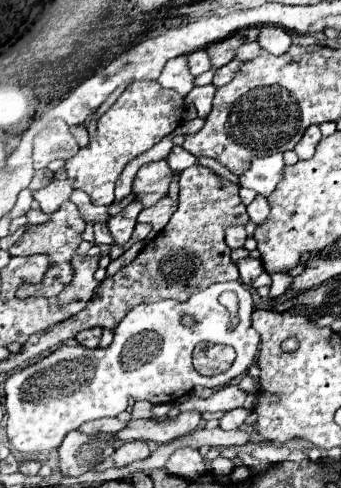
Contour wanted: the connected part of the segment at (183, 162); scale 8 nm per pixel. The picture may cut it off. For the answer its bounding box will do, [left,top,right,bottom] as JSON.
[167,147,195,171]

